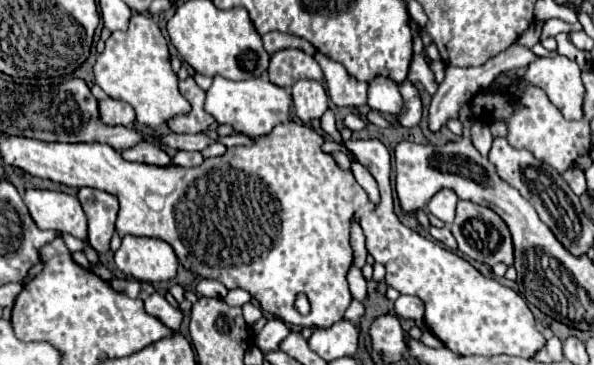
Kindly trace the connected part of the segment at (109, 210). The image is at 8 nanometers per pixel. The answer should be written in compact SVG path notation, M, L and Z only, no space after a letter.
M79 188L77 198L89 220L89 244L99 254L107 252L109 240L115 232L115 218L119 210L117 198L95 188Z

